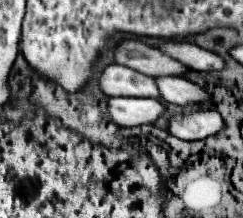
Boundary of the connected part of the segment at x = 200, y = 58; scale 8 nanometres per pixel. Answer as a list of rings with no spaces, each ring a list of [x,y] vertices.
[[[164,39],[158,49],[164,55],[170,55],[174,59],[178,59],[180,63],[184,63],[190,69],[196,71],[214,71],[214,69],[222,69],[224,61],[222,57],[218,57],[216,53],[210,53],[194,43],[186,43],[186,41],[172,41],[172,39]]]

